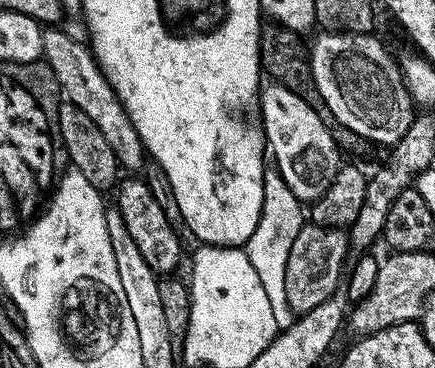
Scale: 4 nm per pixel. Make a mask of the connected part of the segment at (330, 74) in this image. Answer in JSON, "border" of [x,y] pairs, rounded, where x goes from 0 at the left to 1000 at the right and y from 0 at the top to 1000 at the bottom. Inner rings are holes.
{"border":[[[749,82],[708,130],[722,234],[749,280],[747,302],[786,326],[802,361],[844,386],[906,397],[938,353],[956,285],[933,239],[917,166],[851,87]]]}

